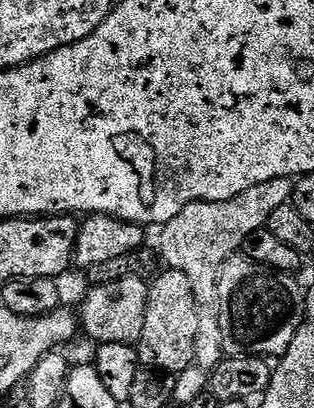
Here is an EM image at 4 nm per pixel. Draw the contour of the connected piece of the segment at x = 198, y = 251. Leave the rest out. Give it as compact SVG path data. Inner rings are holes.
M290 177L275 178L271 182L263 182L259 186L251 186L251 190L243 190L230 200L223 202L207 202L200 200L194 204L188 204L171 222L167 222L161 229L161 248L159 247L159 256L162 261L165 260L170 269L175 272L187 274L191 278L191 286L195 290L195 298L201 305L201 317L199 318L199 334L195 338L195 354L193 355L195 363L206 370L212 370L219 366L219 362L225 359L226 354L223 350L223 330L219 326L219 294L217 293L217 280L221 277L221 268L232 258L238 255L244 249L247 238L251 234L262 231L268 225L274 210L279 210L279 206L290 203L293 199L293 180Z

